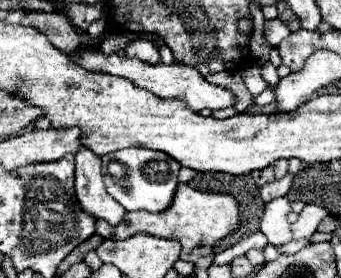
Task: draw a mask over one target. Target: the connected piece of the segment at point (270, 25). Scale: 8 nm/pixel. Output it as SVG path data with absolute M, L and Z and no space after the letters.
M274 18L274 20L266 20L266 22L264 22L264 34L270 38L272 46L276 48L284 38L288 38L290 28L288 28L286 22L282 22L280 18Z

